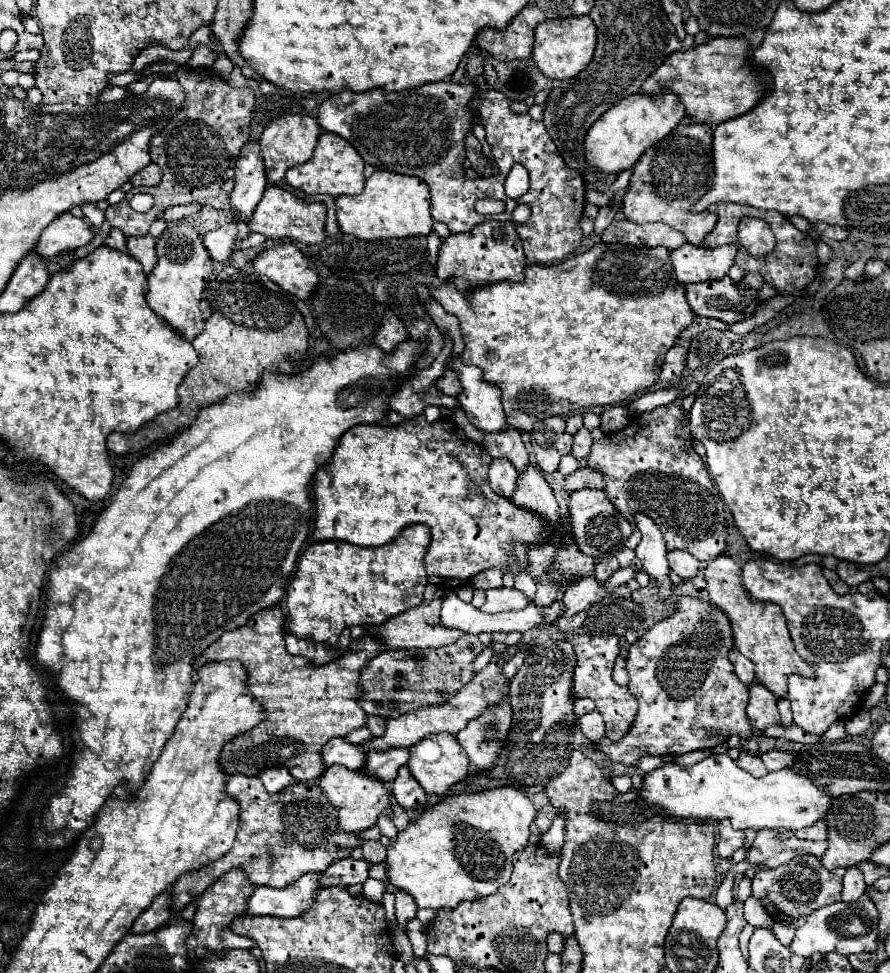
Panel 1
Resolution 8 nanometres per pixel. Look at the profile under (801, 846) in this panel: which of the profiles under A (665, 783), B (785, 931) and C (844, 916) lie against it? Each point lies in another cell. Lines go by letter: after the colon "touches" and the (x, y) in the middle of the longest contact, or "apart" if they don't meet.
A: touches (776, 828)
B: apart
C: apart

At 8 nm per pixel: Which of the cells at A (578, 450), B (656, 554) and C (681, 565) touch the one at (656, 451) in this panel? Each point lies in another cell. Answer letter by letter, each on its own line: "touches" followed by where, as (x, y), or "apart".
A: touches (590, 449)
B: touches (655, 525)
C: touches (685, 551)

